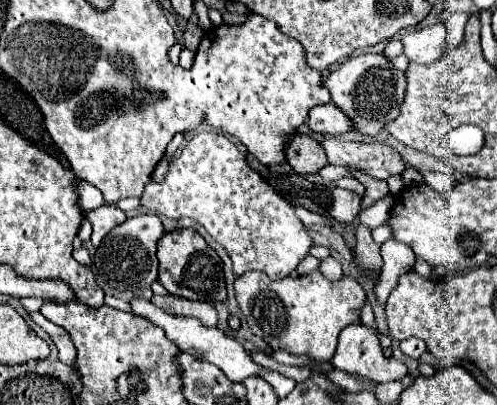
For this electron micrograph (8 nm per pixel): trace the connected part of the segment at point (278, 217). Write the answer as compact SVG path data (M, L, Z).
M221 133L195 135L181 151L181 157L171 161L165 181L151 181L145 187L141 205L169 219L191 217L199 221L227 251L237 277L249 271L263 271L273 281L285 279L313 247L313 239L293 213L293 207L247 165L245 153Z

